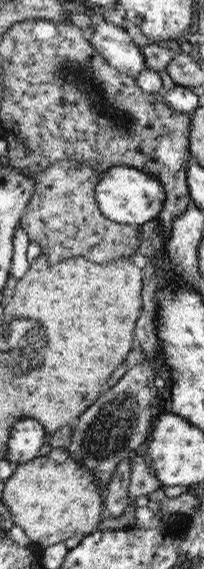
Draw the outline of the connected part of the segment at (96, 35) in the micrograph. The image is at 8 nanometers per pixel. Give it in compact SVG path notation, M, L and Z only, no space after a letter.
M105 20L92 24L93 34L89 38L92 47L117 70L137 78L146 69L146 62L140 47L133 43L126 29Z

